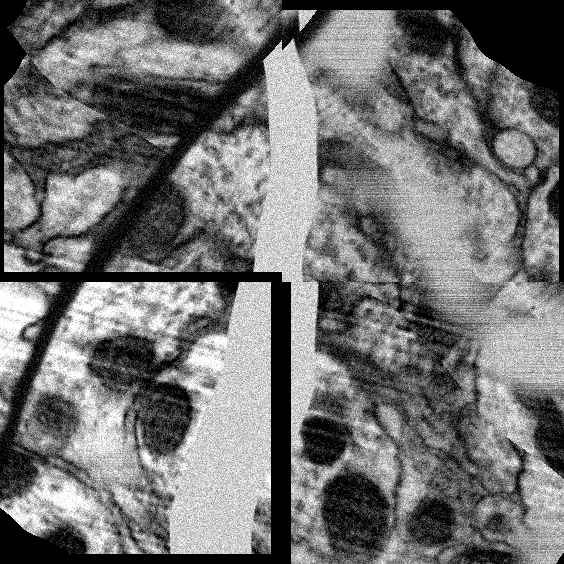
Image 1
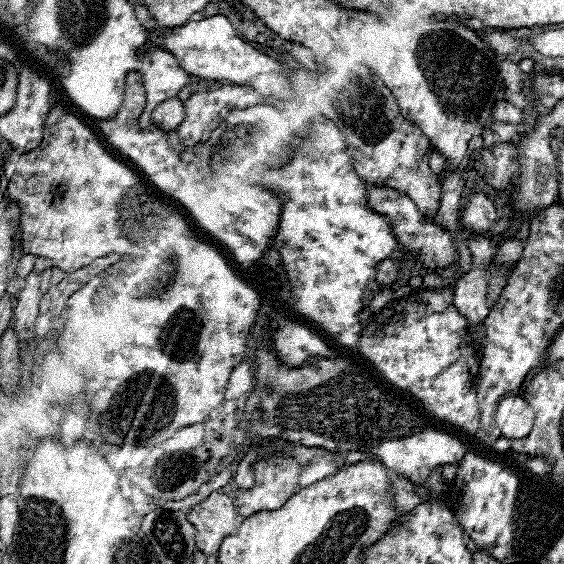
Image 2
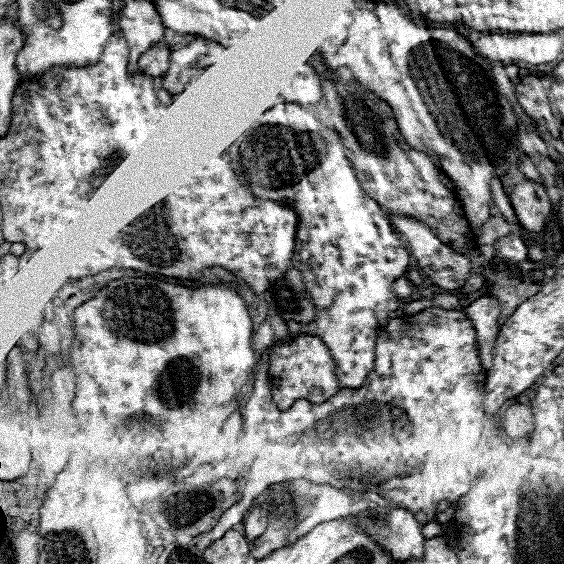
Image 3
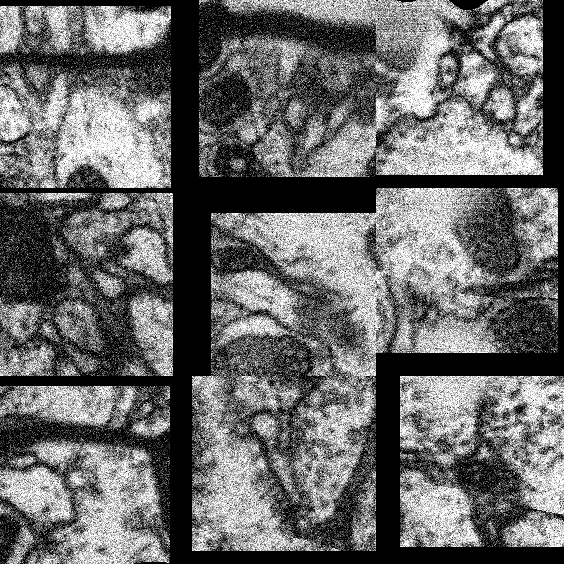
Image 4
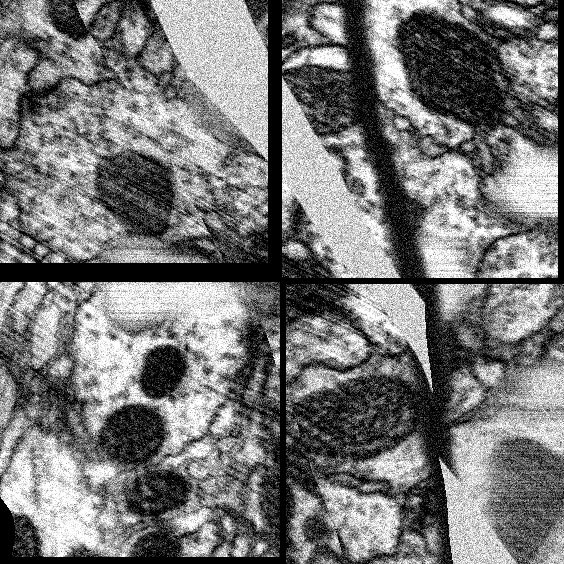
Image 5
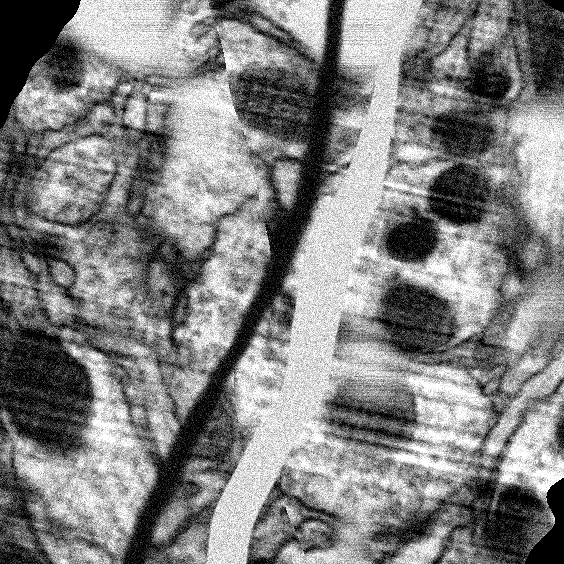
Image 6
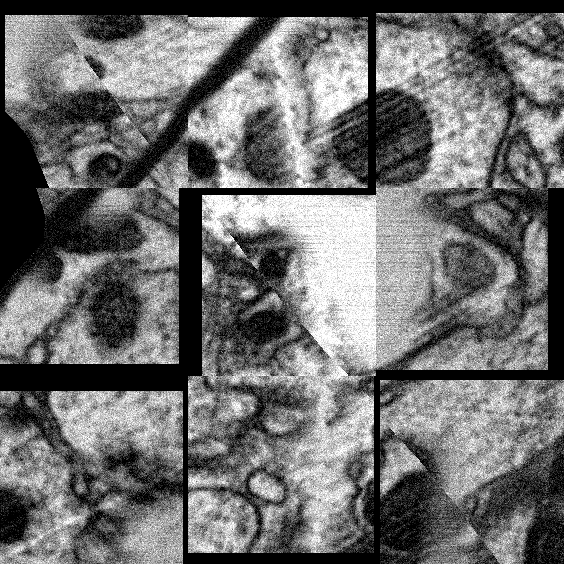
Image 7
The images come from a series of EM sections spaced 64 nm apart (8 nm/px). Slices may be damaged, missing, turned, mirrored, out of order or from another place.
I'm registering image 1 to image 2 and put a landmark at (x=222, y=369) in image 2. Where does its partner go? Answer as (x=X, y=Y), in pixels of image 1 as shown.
(x=370, y=424)

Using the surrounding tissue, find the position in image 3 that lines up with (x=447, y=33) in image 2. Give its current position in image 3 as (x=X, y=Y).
(x=436, y=42)

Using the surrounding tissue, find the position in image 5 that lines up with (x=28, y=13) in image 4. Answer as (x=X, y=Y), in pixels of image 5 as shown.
(x=17, y=318)

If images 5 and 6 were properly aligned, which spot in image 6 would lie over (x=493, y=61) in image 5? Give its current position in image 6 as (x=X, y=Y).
(x=6, y=392)

